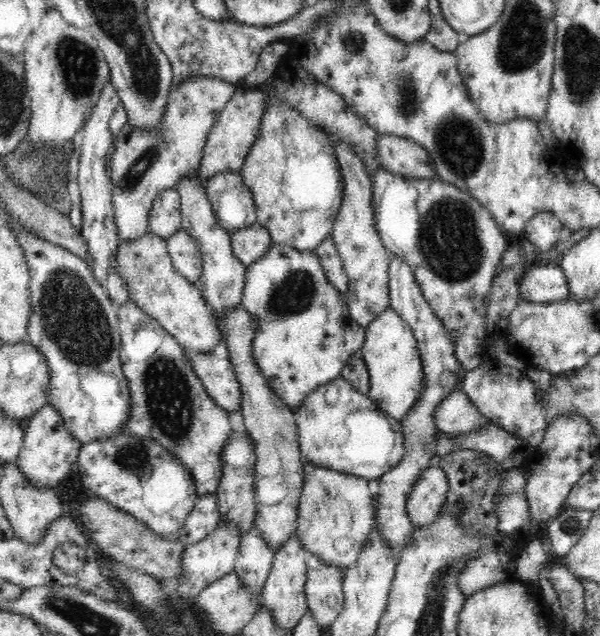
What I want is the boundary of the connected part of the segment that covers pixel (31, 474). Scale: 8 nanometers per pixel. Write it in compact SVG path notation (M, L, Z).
M47 404L31 416L24 430L24 441L16 460L19 472L37 488L56 488L71 467L75 466L81 445L67 432L61 415Z

